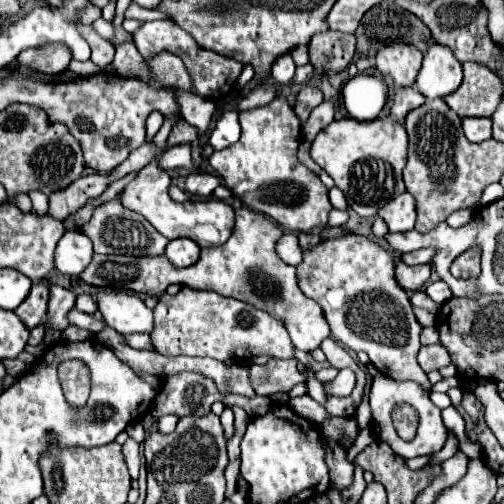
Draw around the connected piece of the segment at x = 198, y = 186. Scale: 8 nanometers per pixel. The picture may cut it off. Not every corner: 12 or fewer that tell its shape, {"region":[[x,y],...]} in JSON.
{"region":[[189,174],[185,190],[209,198],[221,184],[215,174]]}

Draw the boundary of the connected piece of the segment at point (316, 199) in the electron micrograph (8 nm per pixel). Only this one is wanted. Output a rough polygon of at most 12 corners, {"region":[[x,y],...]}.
{"region":[[287,100],[239,112],[209,164],[285,230],[327,228],[333,206],[297,160]]}

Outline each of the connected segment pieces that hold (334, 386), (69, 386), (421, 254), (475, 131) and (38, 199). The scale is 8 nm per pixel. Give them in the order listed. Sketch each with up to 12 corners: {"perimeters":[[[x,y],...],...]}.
{"perimeters":[[[339,370],[337,378],[325,382],[327,396],[349,396],[355,374]],[[79,360],[59,366],[65,398],[73,408],[89,398],[87,368]],[[415,250],[403,254],[401,260],[407,266],[429,264],[433,252]],[[463,118],[469,142],[493,138],[491,118]],[[39,190],[29,192],[33,210],[39,216],[47,212],[49,196]]]}

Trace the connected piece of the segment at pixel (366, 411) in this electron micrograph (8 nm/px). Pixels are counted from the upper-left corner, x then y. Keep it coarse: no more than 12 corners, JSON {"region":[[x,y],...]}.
{"region":[[367,398],[357,408],[359,430],[371,426],[371,406]]}

